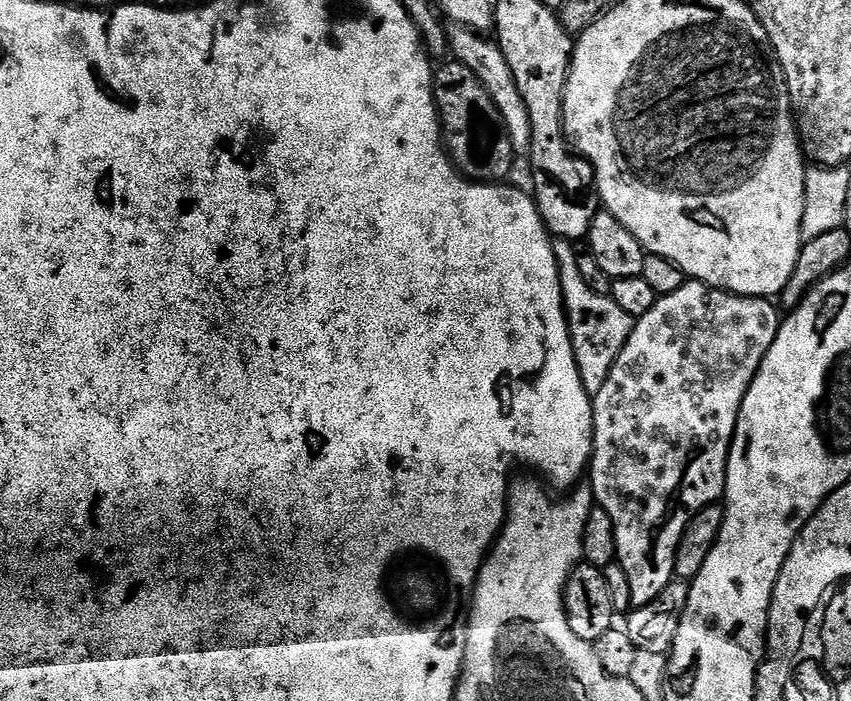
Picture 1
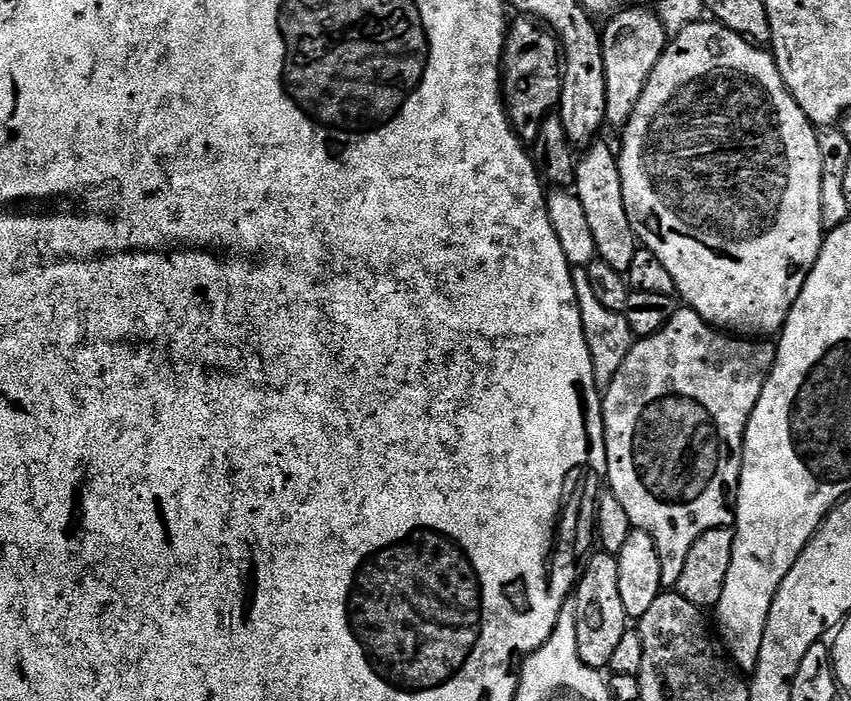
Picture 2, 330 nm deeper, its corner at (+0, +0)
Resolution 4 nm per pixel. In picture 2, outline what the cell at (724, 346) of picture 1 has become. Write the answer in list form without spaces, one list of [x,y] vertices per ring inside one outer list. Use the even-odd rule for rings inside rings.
[[[677,307],[673,316],[666,321],[653,336],[637,339],[626,360],[622,362],[618,372],[607,389],[602,392],[604,406],[604,441],[608,455],[607,487],[622,502],[626,509],[626,518],[630,518],[633,529],[650,534],[654,538],[654,546],[658,550],[660,563],[660,582],[665,589],[675,589],[678,578],[682,578],[682,566],[686,566],[686,554],[690,554],[690,546],[698,542],[700,535],[706,530],[715,528],[732,528],[736,523],[736,495],[740,489],[740,475],[744,465],[744,435],[750,414],[754,414],[754,406],[766,386],[768,376],[776,361],[776,344],[768,338],[741,338],[723,330],[717,330],[702,319],[692,308]]]

